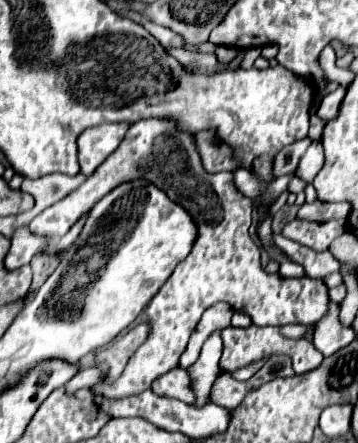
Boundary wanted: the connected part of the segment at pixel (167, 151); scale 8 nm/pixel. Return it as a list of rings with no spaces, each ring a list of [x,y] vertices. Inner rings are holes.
[[[142,120],[142,122],[136,122],[134,126],[130,126],[130,130],[124,136],[124,140],[120,142],[120,146],[96,168],[96,172],[80,188],[74,190],[72,194],[68,194],[68,198],[52,204],[42,214],[38,214],[28,224],[28,228],[36,236],[58,240],[104,194],[108,194],[118,184],[128,182],[128,180],[134,180],[134,178],[146,178],[146,180],[154,182],[174,202],[178,202],[184,210],[188,210],[188,214],[196,222],[198,238],[196,238],[194,246],[192,246],[190,254],[186,256],[186,260],[182,260],[182,264],[176,266],[170,282],[166,282],[166,286],[162,286],[162,290],[152,298],[150,306],[146,308],[146,316],[148,316],[148,322],[152,326],[152,332],[146,338],[146,342],[132,354],[132,358],[128,360],[122,376],[116,382],[112,382],[112,384],[94,384],[90,388],[92,394],[98,394],[98,396],[108,398],[108,400],[122,400],[126,396],[134,396],[134,394],[140,394],[146,388],[150,388],[150,384],[158,376],[162,376],[168,370],[172,370],[172,368],[178,366],[178,358],[186,350],[186,344],[190,340],[190,334],[194,332],[194,328],[200,322],[200,318],[206,312],[206,308],[214,306],[214,302],[226,302],[226,304],[230,304],[236,312],[248,314],[252,318],[252,322],[258,324],[258,326],[282,326],[282,324],[290,324],[290,322],[314,324],[314,322],[318,322],[322,318],[322,314],[328,312],[332,300],[330,300],[328,286],[324,284],[324,280],[320,280],[320,278],[282,278],[278,272],[268,274],[260,266],[260,248],[256,246],[256,242],[248,234],[248,228],[252,224],[252,212],[254,212],[252,200],[248,196],[244,196],[234,186],[232,172],[218,172],[218,174],[206,172],[202,168],[202,162],[200,162],[198,152],[194,150],[194,136],[192,134],[186,134],[186,132],[174,130],[174,124],[172,122],[166,122],[166,120]]]

